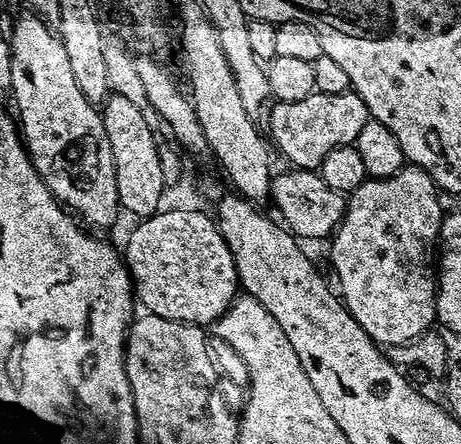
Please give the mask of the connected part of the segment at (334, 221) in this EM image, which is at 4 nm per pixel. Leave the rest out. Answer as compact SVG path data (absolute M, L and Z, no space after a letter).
M292 168L287 171L277 171L272 177L270 200L271 203L276 203L276 208L280 211L279 219L286 225L288 231L301 241L324 239L327 241L344 220L345 193L330 190L330 186L322 182L319 171L307 168Z

